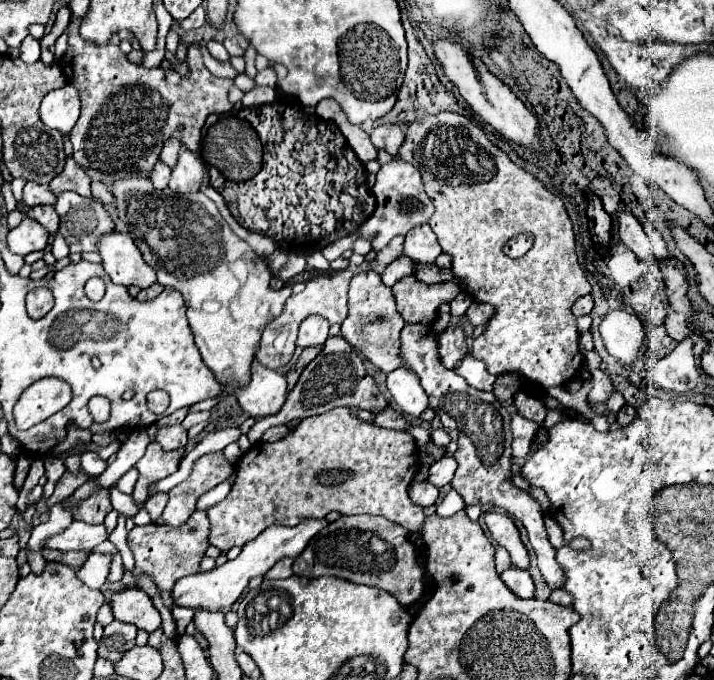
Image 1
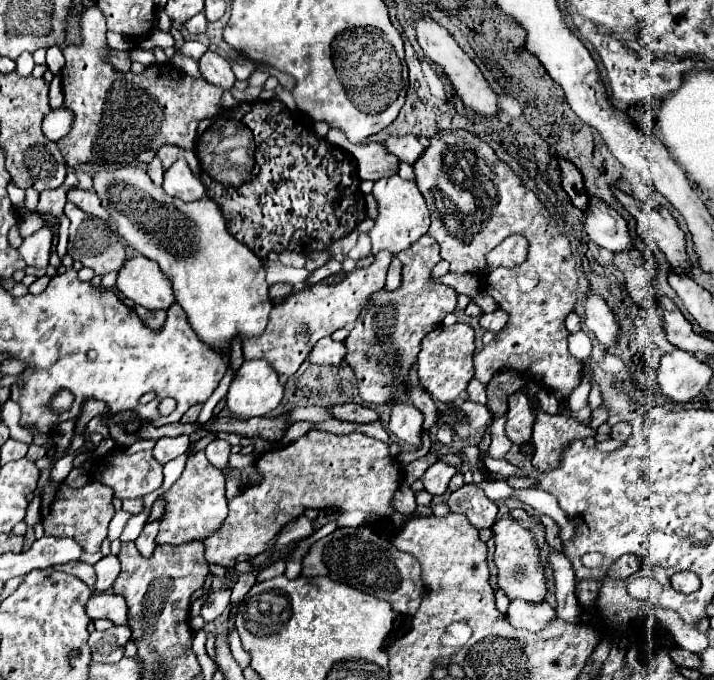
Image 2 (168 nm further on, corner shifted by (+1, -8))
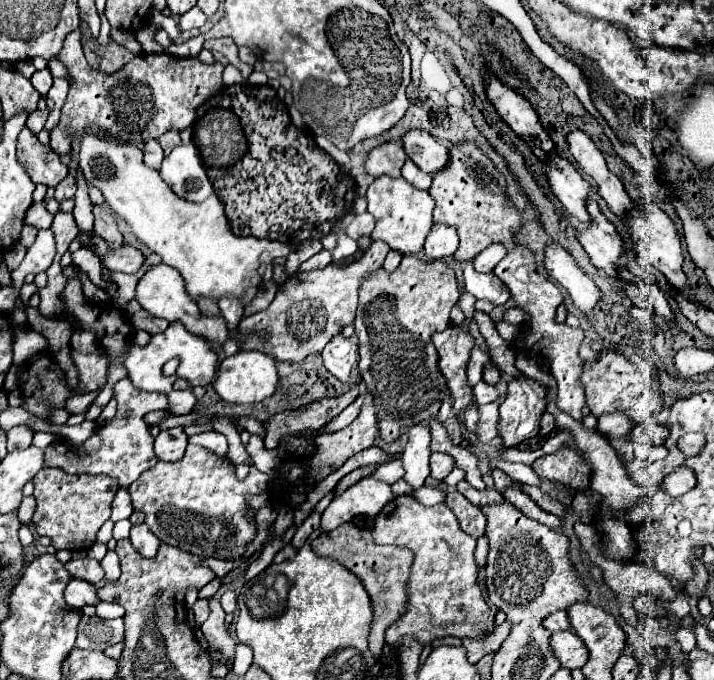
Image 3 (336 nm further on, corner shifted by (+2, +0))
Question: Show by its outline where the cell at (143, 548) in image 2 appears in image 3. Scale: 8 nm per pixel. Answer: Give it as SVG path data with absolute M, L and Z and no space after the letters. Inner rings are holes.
M140 523L140 525L134 525L132 531L130 531L130 543L132 547L144 555L144 557L154 557L156 551L158 551L158 545L160 545L160 539L156 539L156 535L152 535L148 531L148 525L146 523Z

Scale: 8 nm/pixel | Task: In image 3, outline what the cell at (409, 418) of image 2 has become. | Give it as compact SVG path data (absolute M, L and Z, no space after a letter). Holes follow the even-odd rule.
M416 423L408 427L408 443L400 457L404 465L404 479L414 487L422 487L424 479L430 475L428 459L430 459L430 427L426 423Z

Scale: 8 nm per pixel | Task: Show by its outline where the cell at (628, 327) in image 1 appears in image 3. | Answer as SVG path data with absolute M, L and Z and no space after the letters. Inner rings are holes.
M558 243L550 245L546 249L544 267L550 277L554 277L570 295L574 305L584 313L592 313L596 305L600 303L600 289L594 285L594 281L576 265L574 257L560 247Z

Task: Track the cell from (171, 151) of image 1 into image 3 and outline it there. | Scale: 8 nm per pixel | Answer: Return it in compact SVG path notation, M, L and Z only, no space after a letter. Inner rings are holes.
M168 131L168 133L164 133L164 135L158 139L158 143L162 145L164 155L170 155L170 151L180 145L180 135L178 135L176 131Z

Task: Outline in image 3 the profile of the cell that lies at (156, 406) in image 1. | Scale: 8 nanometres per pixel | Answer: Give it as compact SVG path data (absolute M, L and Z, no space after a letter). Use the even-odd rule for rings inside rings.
M120 379L114 385L114 399L118 401L118 413L114 421L106 427L100 427L90 439L86 439L82 445L70 445L64 439L58 439L56 443L46 447L44 453L44 465L46 467L60 467L66 473L90 473L90 475L108 475L118 481L120 487L130 487L144 471L152 469L158 459L152 451L154 437L150 435L150 427L144 423L144 415L148 411L165 409L168 411L168 397L162 393L142 393L136 389L128 379Z

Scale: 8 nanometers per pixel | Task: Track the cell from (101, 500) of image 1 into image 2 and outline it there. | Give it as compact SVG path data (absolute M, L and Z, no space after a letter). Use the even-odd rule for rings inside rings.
M43 457L37 461L37 467L41 467L41 477L37 487L41 489L41 523L43 523L45 535L73 537L87 553L97 553L101 549L103 539L107 537L107 525L115 515L113 489L97 481L85 483L79 489L73 489L73 487L67 489L65 483L53 483L51 461L53 461L51 457Z

